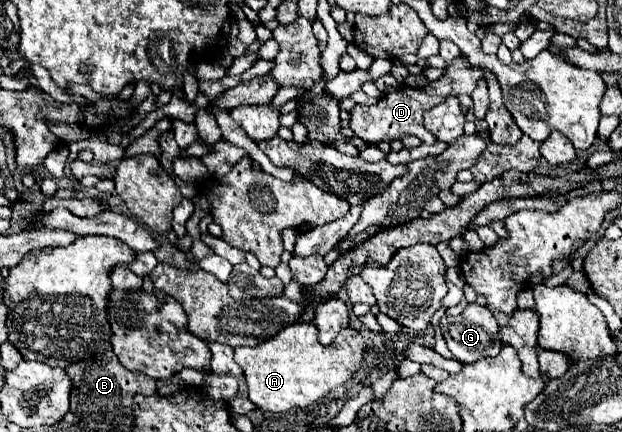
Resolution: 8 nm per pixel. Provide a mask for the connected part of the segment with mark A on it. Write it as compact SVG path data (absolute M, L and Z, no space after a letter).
M312 322L292 324L254 348L234 348L234 358L246 374L250 402L256 410L272 414L306 408L336 386L342 386L360 368L362 354L364 340L358 330L344 328L332 344L322 346L318 342L318 328Z

